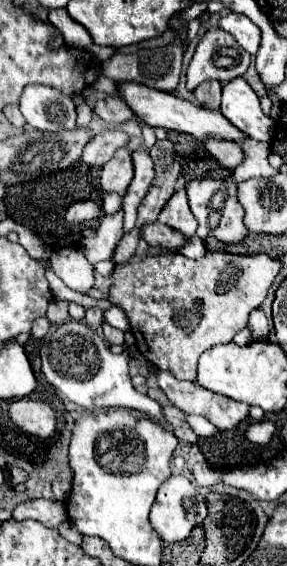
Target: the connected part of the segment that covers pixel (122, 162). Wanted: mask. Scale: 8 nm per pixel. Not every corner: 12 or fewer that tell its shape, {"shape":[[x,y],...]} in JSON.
{"shape":[[128,149],[102,167],[100,185],[104,191],[126,193],[134,177]]}

